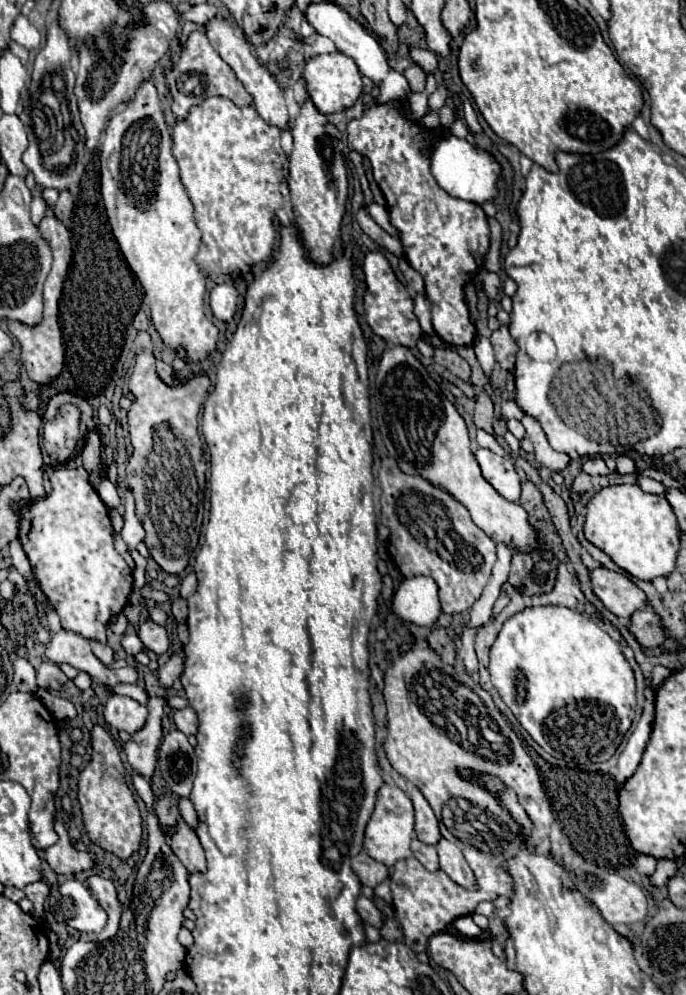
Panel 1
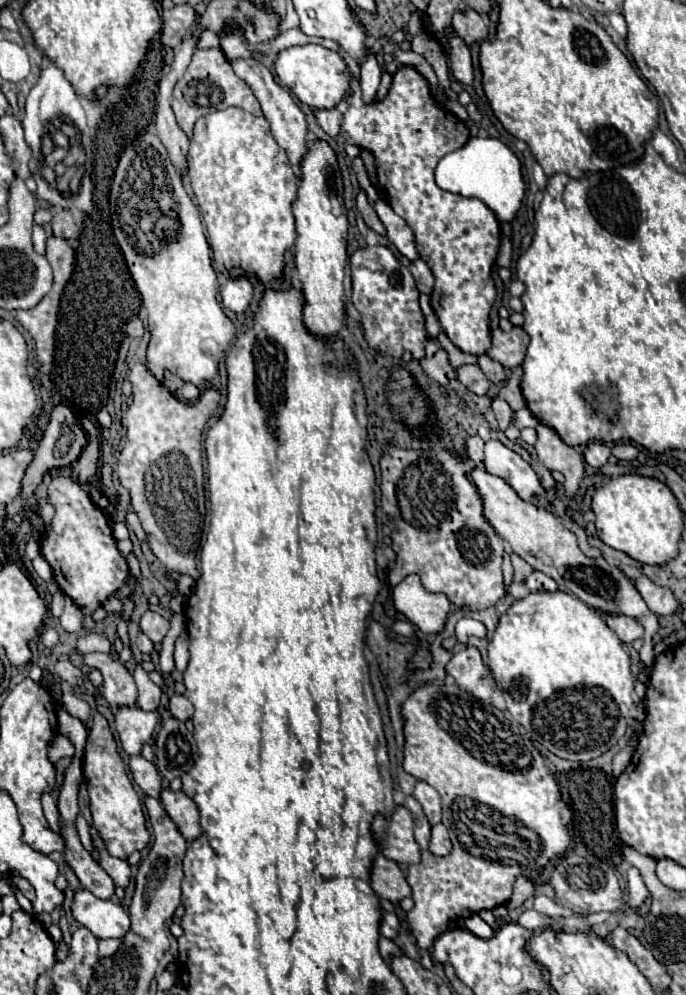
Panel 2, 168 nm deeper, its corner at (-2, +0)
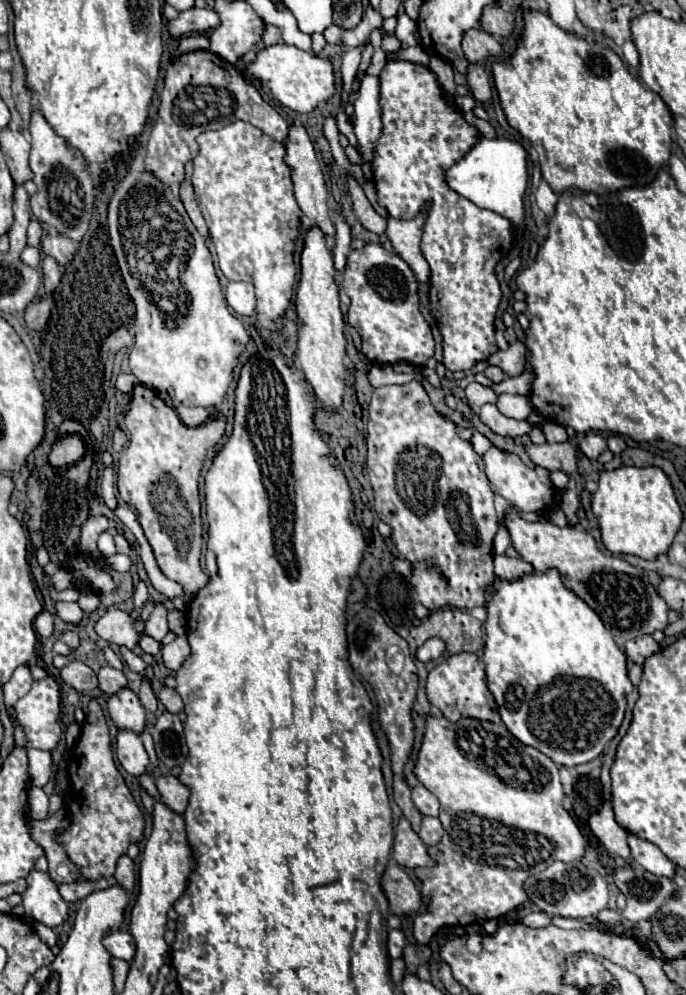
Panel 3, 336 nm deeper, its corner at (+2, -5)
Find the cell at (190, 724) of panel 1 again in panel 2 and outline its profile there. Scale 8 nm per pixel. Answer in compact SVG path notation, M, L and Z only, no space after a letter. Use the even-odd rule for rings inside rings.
M174 693L174 695L170 697L170 711L172 711L172 715L174 715L176 719L186 721L186 719L190 719L190 717L192 717L194 707L190 705L190 701L188 701L184 695Z

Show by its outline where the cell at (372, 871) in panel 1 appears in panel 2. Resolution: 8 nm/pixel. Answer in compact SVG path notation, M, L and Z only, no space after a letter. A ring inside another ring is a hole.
M382 853L376 855L372 865L372 889L392 903L402 901L404 897L412 897L412 889L398 863L386 859Z

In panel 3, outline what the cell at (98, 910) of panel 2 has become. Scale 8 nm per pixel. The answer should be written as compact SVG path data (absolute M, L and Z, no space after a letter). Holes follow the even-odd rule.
M108 930L102 938L102 944L112 956L132 962L136 944L134 944L134 938L128 930Z

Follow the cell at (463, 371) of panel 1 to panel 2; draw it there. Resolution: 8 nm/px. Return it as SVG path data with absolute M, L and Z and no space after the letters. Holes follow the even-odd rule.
M464 365L464 367L456 369L456 373L458 373L458 381L462 385L466 385L476 395L486 395L488 389L490 389L490 385L492 385L486 379L486 375L480 371L478 365Z

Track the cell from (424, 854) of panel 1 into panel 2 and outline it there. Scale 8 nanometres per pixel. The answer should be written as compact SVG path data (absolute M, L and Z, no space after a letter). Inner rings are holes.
M406 797L404 807L410 809L410 813L414 817L414 837L418 841L418 845L422 849L428 849L428 843L430 843L430 823L426 821L426 815L422 813L422 807L418 805L418 801L414 797Z

